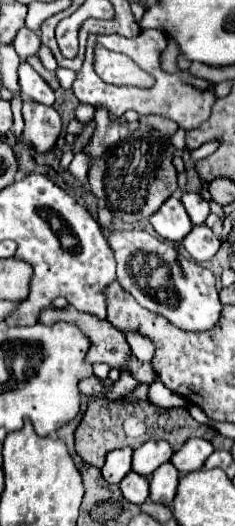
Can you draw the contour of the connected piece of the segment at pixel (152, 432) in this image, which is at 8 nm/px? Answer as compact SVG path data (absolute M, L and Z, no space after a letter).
M101 396L87 404L81 424L75 430L75 450L83 458L83 462L101 468L105 462L105 454L115 448L125 448L125 446L139 448L147 440L167 440L173 446L173 450L179 450L183 442L189 438L211 440L217 434L219 434L217 430L195 422L187 412L187 408L173 408L167 412L159 412L147 400L135 400L135 398L107 400L105 396Z

